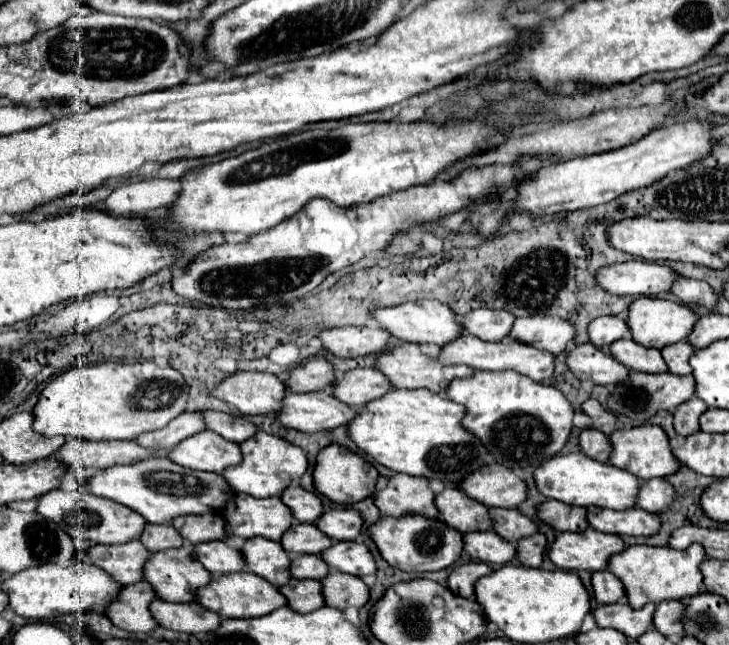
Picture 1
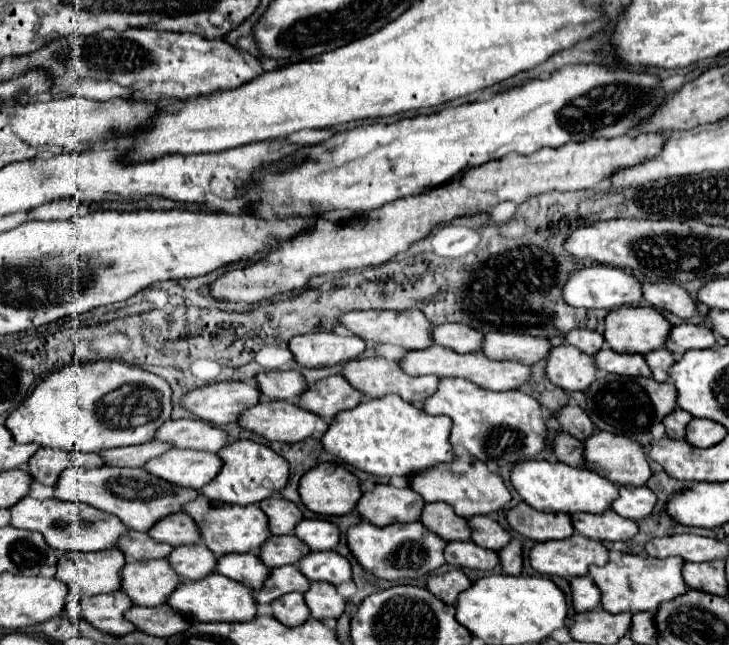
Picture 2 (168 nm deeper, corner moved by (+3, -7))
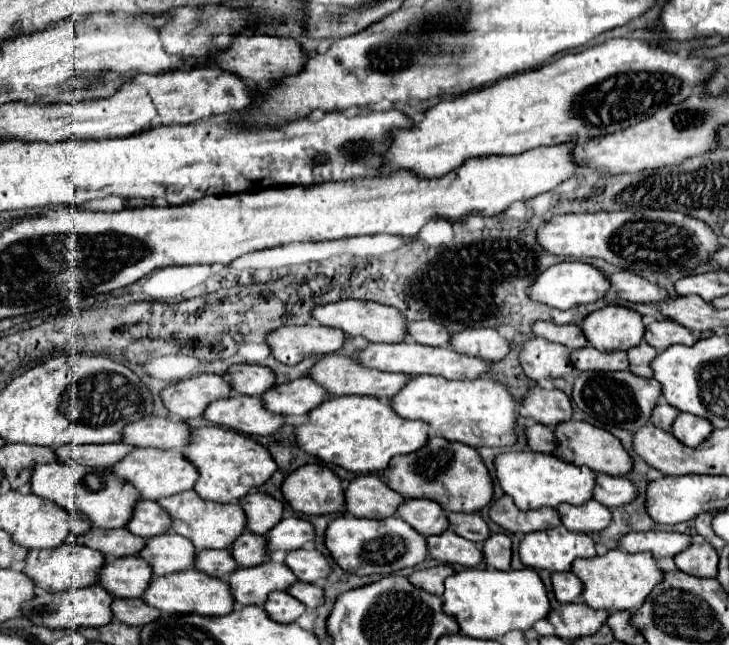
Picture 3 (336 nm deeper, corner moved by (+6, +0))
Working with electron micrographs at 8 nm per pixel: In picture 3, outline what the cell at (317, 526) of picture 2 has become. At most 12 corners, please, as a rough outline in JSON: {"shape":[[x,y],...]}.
{"shape":[[282,519],[266,535],[268,553],[302,549],[314,527]]}

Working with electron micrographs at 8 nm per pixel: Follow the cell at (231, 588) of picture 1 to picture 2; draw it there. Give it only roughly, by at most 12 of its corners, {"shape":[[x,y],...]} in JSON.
{"shape":[[223,574],[183,582],[167,600],[197,622],[257,618],[255,590]]}

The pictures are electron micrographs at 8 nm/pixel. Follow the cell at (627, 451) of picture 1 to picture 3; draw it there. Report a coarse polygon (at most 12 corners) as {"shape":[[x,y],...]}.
{"shape":[[586,421],[554,429],[552,455],[594,473],[626,475],[632,459]]}

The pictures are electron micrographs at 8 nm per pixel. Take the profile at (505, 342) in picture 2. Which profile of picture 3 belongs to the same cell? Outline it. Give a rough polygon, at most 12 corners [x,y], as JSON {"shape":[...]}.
{"shape":[[464,329],[450,347],[458,353],[498,361],[510,343],[496,329]]}

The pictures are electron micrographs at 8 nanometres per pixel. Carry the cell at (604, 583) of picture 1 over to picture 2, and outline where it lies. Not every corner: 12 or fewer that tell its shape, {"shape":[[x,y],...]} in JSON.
{"shape":[[589,576],[573,578],[573,608],[601,606],[601,592]]}

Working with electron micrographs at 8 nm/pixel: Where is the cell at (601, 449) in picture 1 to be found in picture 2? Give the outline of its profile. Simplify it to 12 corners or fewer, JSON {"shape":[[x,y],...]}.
{"shape":[[561,432],[555,438],[555,456],[585,468],[583,442]]}

